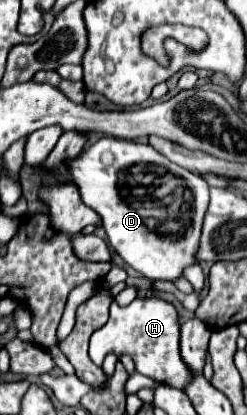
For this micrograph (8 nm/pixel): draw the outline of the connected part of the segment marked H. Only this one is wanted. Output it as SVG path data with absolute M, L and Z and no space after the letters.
M136 298L130 306L122 308L116 302L112 302L110 318L102 328L92 332L88 352L90 352L90 360L96 366L102 366L106 352L114 352L118 358L128 354L134 360L136 370L140 374L150 376L160 384L186 390L194 372L190 372L190 368L180 356L178 336L180 336L180 320L174 304L160 298Z

